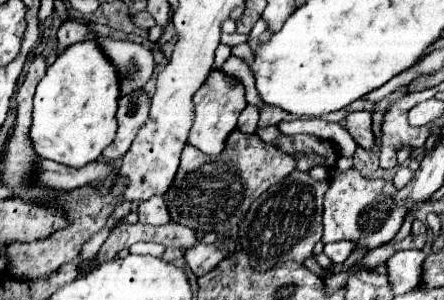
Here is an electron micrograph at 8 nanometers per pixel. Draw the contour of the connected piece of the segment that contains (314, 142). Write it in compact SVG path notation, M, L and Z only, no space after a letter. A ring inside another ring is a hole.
M282 135L276 145L286 153L304 153L304 157L296 159L296 167L300 171L310 171L312 165L324 165L332 169L338 159L338 151L332 141L312 135Z

